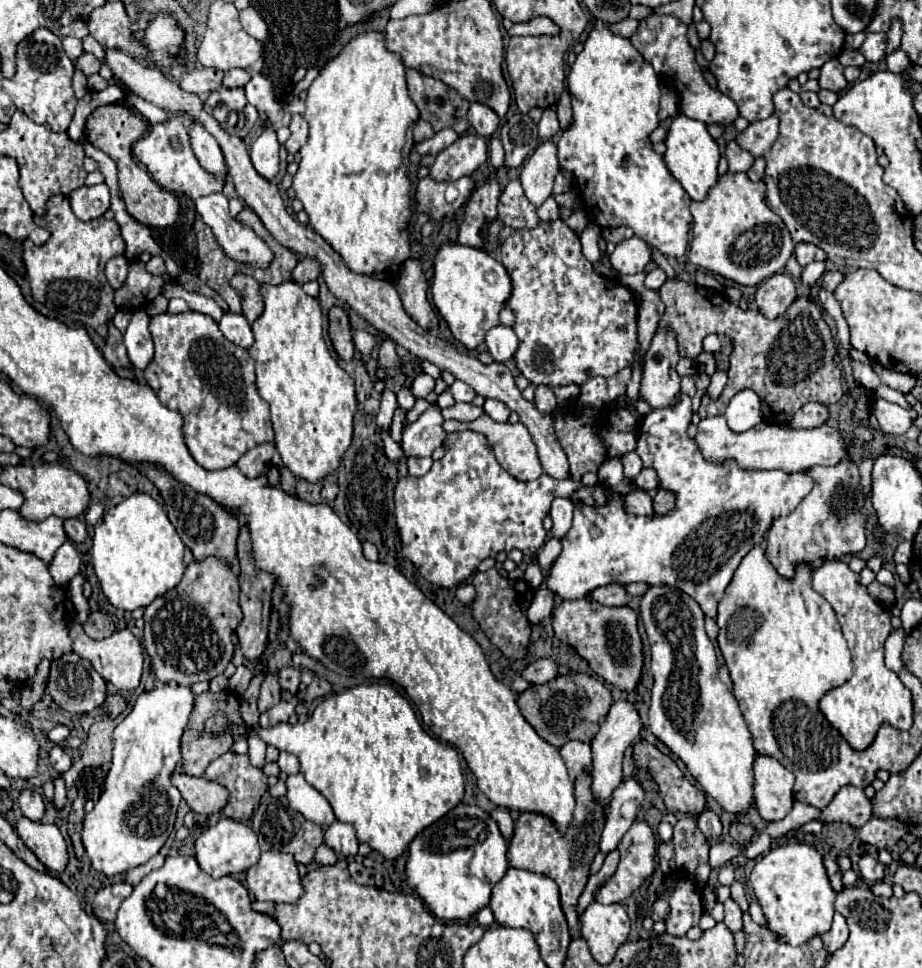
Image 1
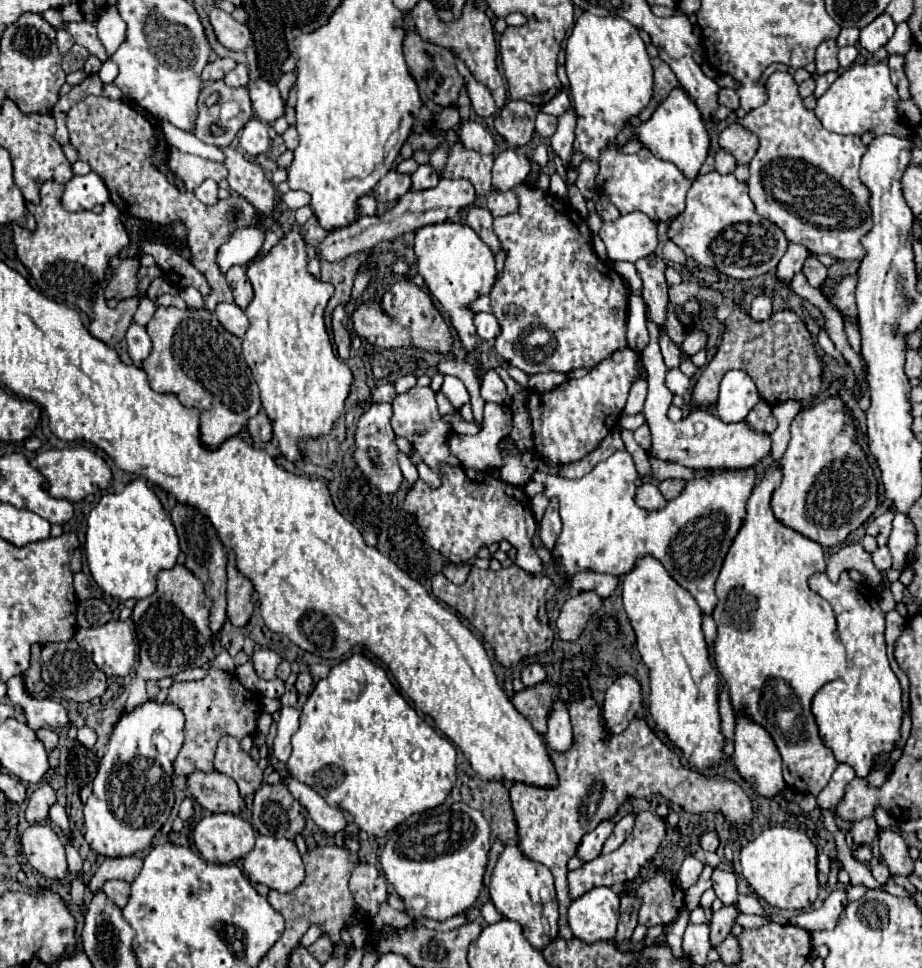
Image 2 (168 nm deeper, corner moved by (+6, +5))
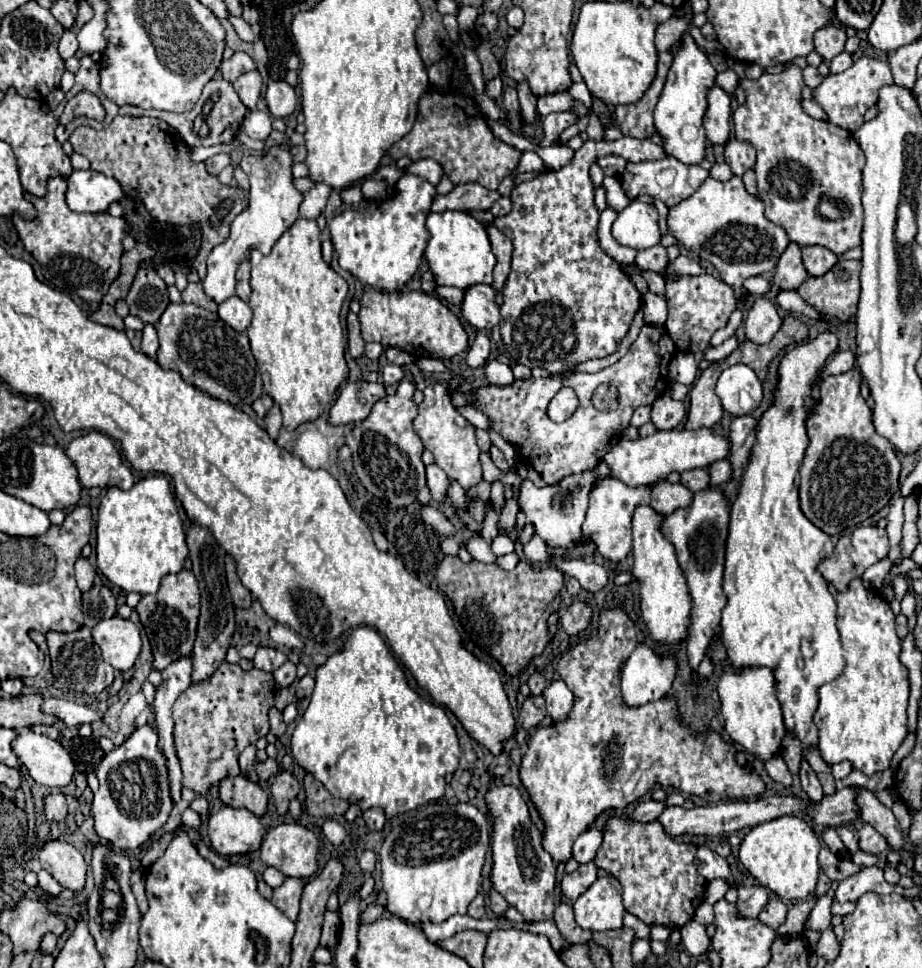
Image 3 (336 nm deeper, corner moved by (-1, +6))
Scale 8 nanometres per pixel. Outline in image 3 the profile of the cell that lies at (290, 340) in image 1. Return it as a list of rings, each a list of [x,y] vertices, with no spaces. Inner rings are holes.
[[[299,218],[273,246],[269,256],[251,252],[251,286],[253,294],[249,306],[253,310],[253,322],[247,328],[251,342],[251,352],[257,360],[259,372],[263,376],[265,392],[281,408],[283,428],[295,430],[303,422],[315,422],[327,404],[331,404],[337,388],[349,378],[349,368],[345,362],[345,342],[343,328],[339,322],[339,312],[347,296],[347,282],[323,262],[321,258],[321,230],[315,220]]]

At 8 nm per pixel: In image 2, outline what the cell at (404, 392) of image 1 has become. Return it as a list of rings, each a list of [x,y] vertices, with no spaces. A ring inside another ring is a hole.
[[[384,383],[384,385],[378,385],[372,395],[370,395],[370,403],[384,403],[384,401],[394,401],[396,397],[396,391],[394,391],[394,385],[392,383]]]

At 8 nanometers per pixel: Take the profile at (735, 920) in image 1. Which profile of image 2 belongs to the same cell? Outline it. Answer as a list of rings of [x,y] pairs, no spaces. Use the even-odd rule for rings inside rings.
[[[714,869],[712,871],[712,889],[716,891],[716,897],[724,903],[724,905],[732,905],[736,903],[736,875],[730,871],[722,871],[722,869]]]

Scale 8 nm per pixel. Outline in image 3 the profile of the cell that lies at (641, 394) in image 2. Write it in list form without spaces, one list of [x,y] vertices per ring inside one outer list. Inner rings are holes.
[[[639,406],[635,412],[633,412],[633,418],[631,418],[631,424],[635,428],[639,428],[641,424],[649,422],[649,412],[651,412],[651,406]]]

